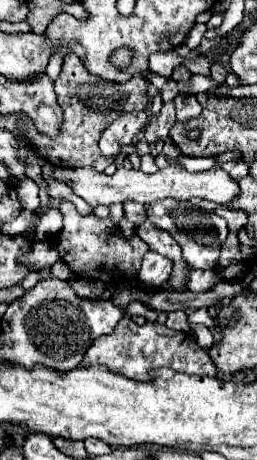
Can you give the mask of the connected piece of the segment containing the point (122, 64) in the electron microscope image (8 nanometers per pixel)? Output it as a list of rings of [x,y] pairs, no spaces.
[[[116,49],[116,51],[110,55],[110,63],[112,63],[116,69],[126,69],[126,67],[130,67],[130,61],[132,61],[132,49]]]

